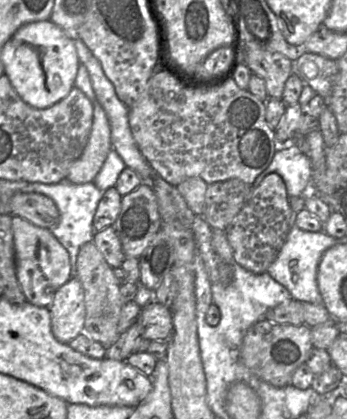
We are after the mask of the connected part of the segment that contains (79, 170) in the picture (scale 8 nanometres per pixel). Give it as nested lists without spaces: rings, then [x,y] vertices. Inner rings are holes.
[[[96,99],[92,104],[93,123],[87,145],[66,176],[66,180],[74,184],[93,182],[112,149],[111,128],[106,113]]]

